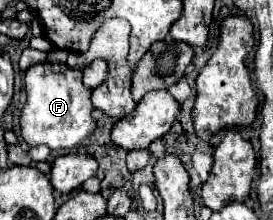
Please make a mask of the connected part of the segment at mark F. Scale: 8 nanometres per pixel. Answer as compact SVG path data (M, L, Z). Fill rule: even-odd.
M45 61L27 69L27 103L21 111L21 137L29 147L47 145L51 151L71 149L95 131L97 123L91 117L91 89L83 85L81 77L83 73L79 69L71 69L65 63Z

